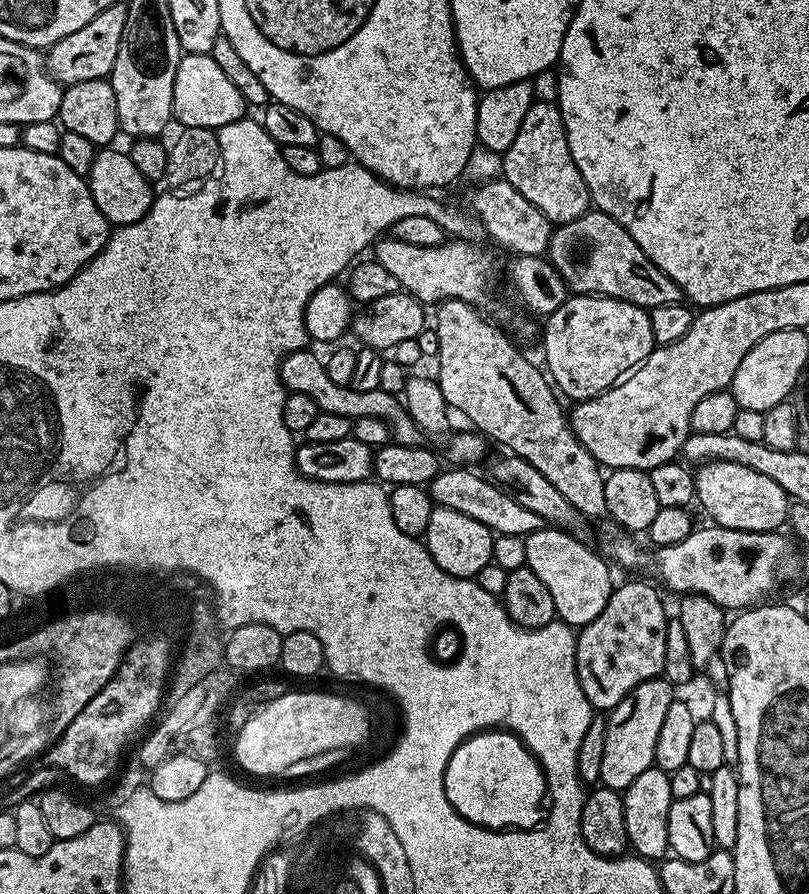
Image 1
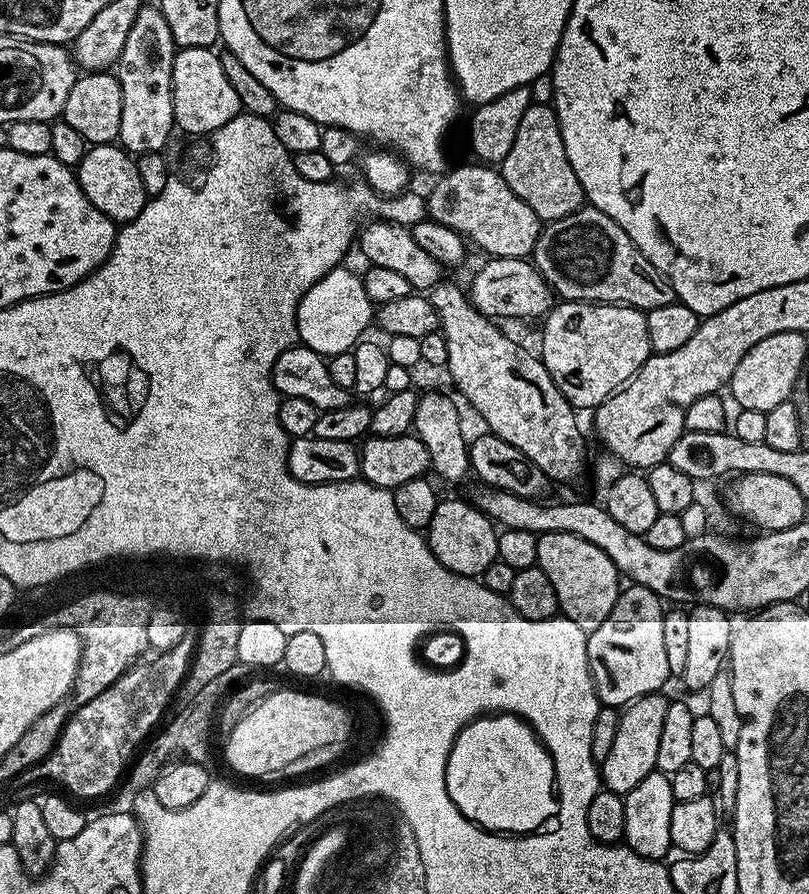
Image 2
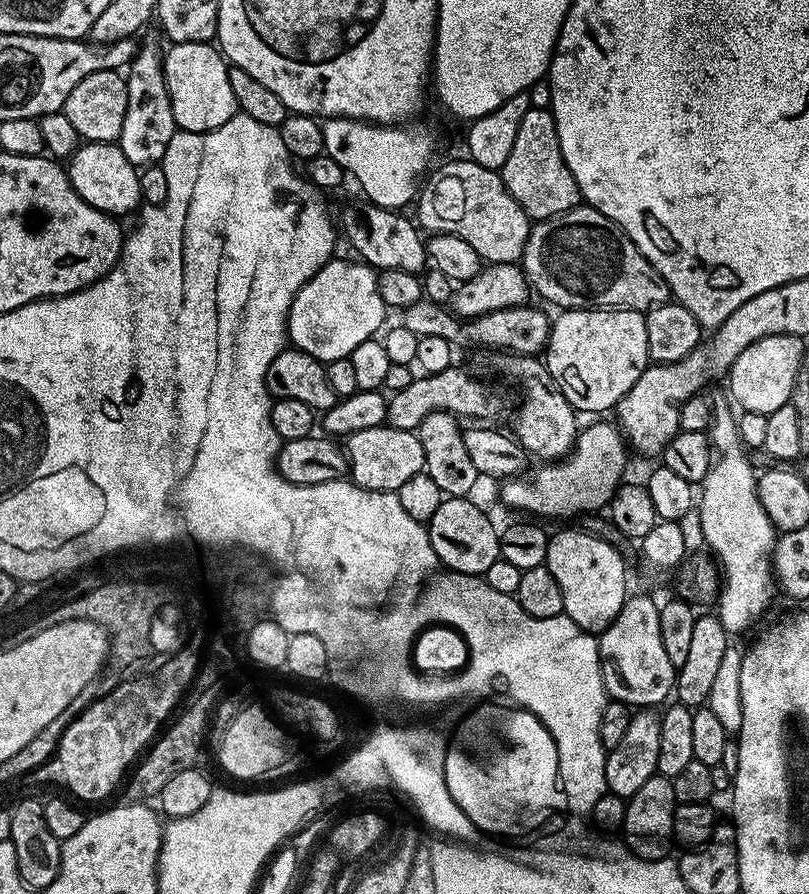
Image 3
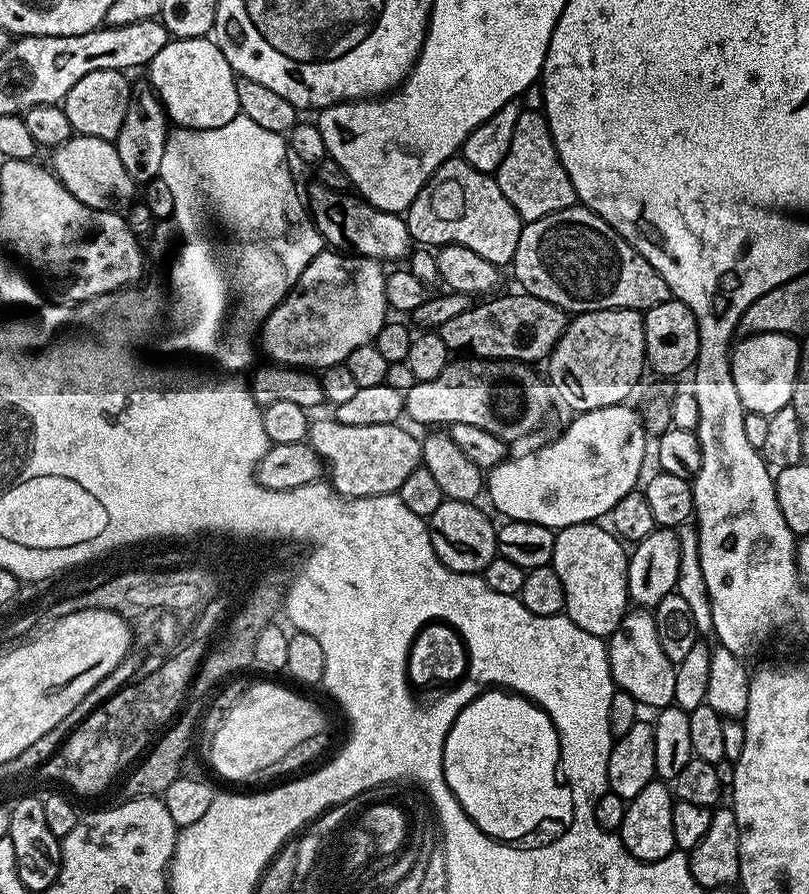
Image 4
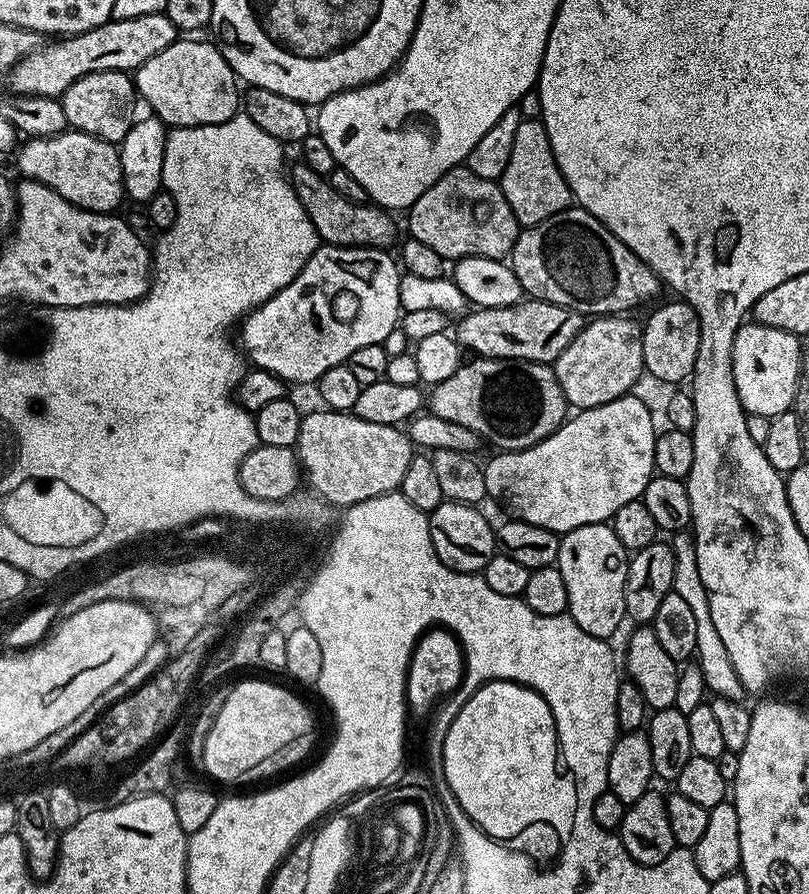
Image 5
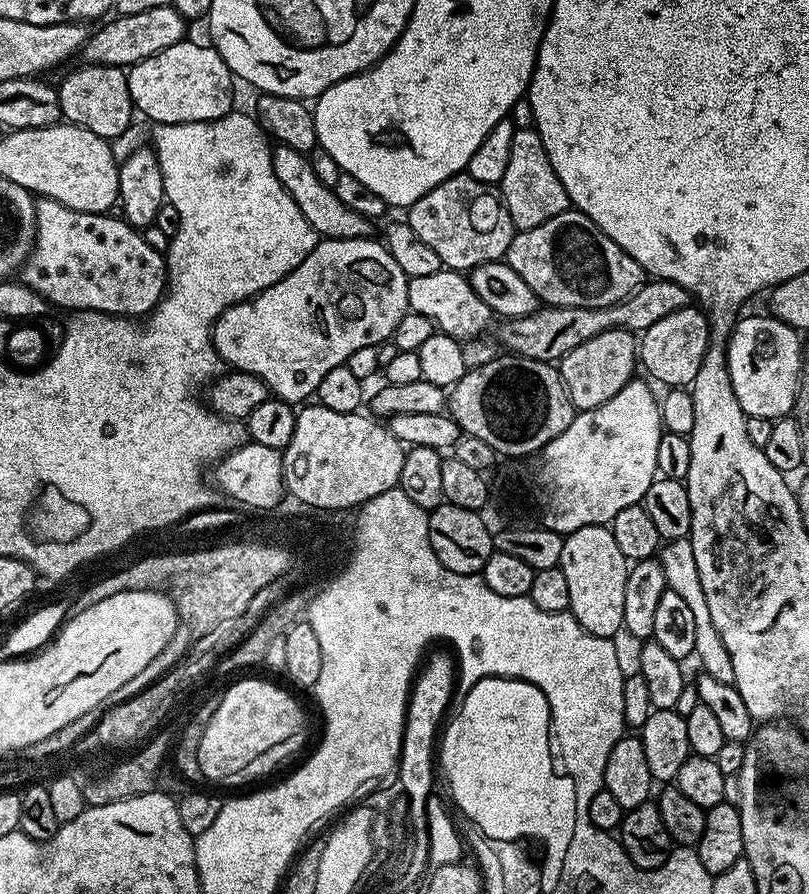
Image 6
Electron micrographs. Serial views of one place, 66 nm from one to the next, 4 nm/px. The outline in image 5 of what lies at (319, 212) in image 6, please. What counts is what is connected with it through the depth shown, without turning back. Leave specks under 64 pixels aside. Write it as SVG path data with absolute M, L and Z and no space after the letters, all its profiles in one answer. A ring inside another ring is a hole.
M302 162L291 165L290 179L294 194L298 194L298 202L302 202L302 210L314 222L314 230L320 235L324 244L336 244L339 248L382 248L391 249L397 243L396 224L385 209L371 203L359 204L350 198L342 198L334 186L330 186L325 177L320 176L310 166Z

